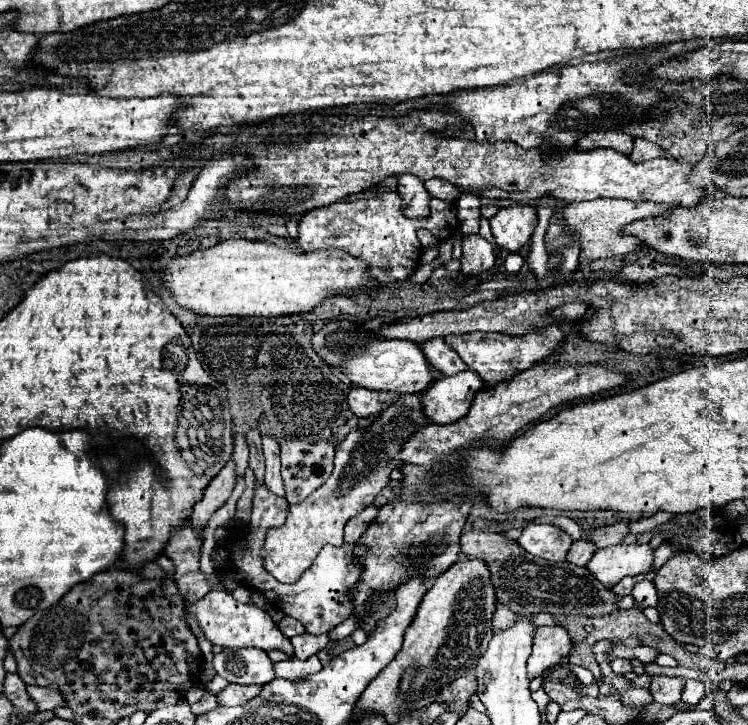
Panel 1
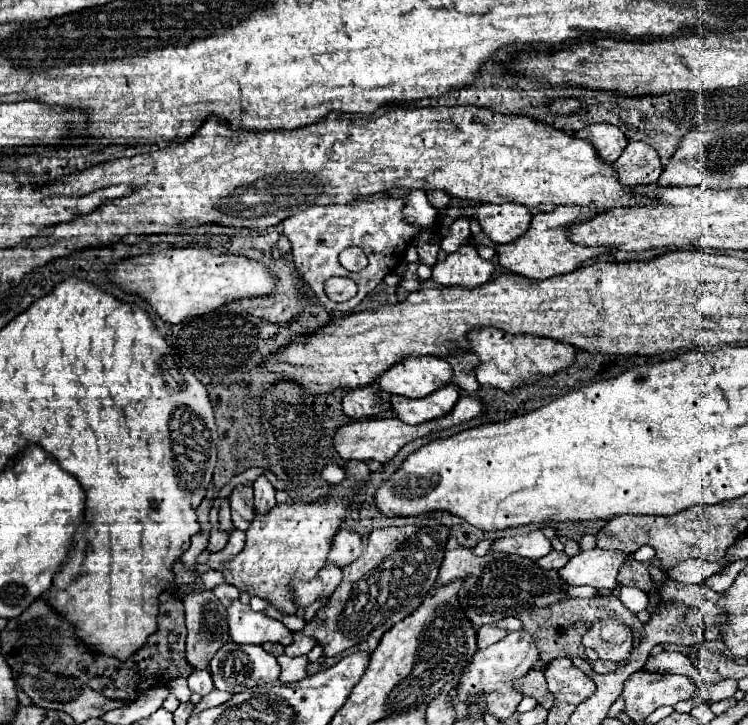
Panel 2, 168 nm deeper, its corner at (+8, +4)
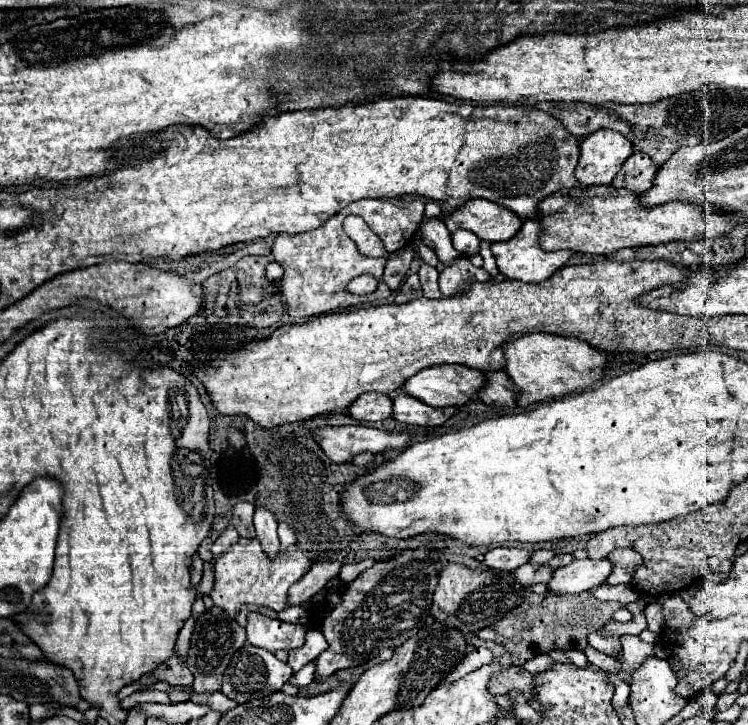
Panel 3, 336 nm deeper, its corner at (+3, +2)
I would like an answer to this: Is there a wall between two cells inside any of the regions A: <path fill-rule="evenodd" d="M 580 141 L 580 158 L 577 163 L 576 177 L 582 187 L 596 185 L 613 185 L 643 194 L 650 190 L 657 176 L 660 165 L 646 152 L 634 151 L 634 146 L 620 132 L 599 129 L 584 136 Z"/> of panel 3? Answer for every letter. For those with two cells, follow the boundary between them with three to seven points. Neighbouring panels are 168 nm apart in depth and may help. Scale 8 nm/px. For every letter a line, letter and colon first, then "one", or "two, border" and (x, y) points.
A: two, border (634, 151), (620, 166), (610, 182), (611, 184)

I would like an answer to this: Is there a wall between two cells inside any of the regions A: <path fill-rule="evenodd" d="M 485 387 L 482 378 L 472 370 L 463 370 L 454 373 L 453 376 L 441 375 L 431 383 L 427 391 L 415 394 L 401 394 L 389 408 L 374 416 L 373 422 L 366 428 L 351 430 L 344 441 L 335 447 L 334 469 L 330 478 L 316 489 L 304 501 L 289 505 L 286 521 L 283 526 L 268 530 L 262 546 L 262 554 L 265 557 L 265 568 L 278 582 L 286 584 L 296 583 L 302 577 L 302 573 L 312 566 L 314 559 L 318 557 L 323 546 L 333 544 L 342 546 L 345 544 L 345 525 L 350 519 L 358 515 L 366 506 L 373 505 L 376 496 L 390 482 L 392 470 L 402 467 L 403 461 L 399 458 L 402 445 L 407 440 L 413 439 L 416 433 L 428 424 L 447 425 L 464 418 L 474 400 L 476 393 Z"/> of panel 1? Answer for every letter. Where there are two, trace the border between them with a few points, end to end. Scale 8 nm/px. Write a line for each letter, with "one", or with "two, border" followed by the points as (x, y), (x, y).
A: two, border (425, 391), (421, 398), (421, 406), (431, 422)

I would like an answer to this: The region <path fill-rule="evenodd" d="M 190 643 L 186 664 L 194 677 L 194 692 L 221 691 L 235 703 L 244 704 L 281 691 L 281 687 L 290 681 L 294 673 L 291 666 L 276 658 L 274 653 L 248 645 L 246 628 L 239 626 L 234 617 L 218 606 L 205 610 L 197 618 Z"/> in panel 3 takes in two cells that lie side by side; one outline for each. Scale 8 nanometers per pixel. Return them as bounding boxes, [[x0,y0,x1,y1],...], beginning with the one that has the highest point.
[[186,606,246,692],[220,644,294,704]]

